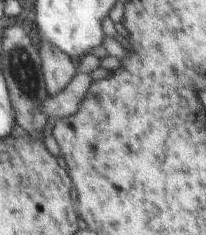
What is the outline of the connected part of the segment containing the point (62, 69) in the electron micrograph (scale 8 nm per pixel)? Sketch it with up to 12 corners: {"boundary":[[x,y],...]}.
{"boundary":[[48,42],[38,45],[47,90],[56,96],[80,72],[77,62]]}

